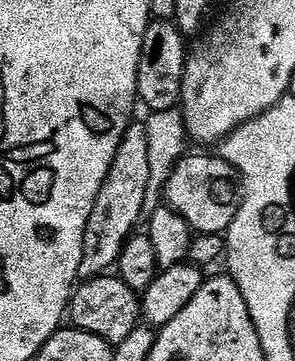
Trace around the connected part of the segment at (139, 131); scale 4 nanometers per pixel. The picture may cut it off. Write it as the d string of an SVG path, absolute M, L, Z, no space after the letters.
M132 124L127 127L125 136L117 148L117 156L109 168L109 176L97 192L93 212L85 224L85 240L79 277L83 280L102 278L107 270L118 263L123 246L136 233L135 225L140 225L145 208L145 192L149 192L149 136L143 124Z

